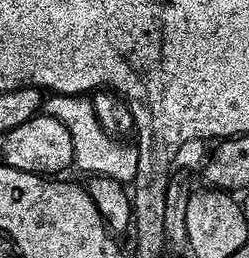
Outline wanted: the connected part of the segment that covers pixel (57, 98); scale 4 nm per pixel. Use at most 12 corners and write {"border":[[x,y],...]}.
{"border":[[53,94],[44,113],[66,124],[78,171],[138,175],[134,145],[117,144],[90,97]]}

